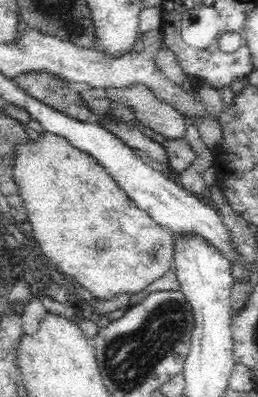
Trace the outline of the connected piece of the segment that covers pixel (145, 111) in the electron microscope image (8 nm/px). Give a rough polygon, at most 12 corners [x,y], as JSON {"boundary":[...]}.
{"boundary":[[143,85],[111,89],[110,101],[165,140],[185,137],[186,119]]}

